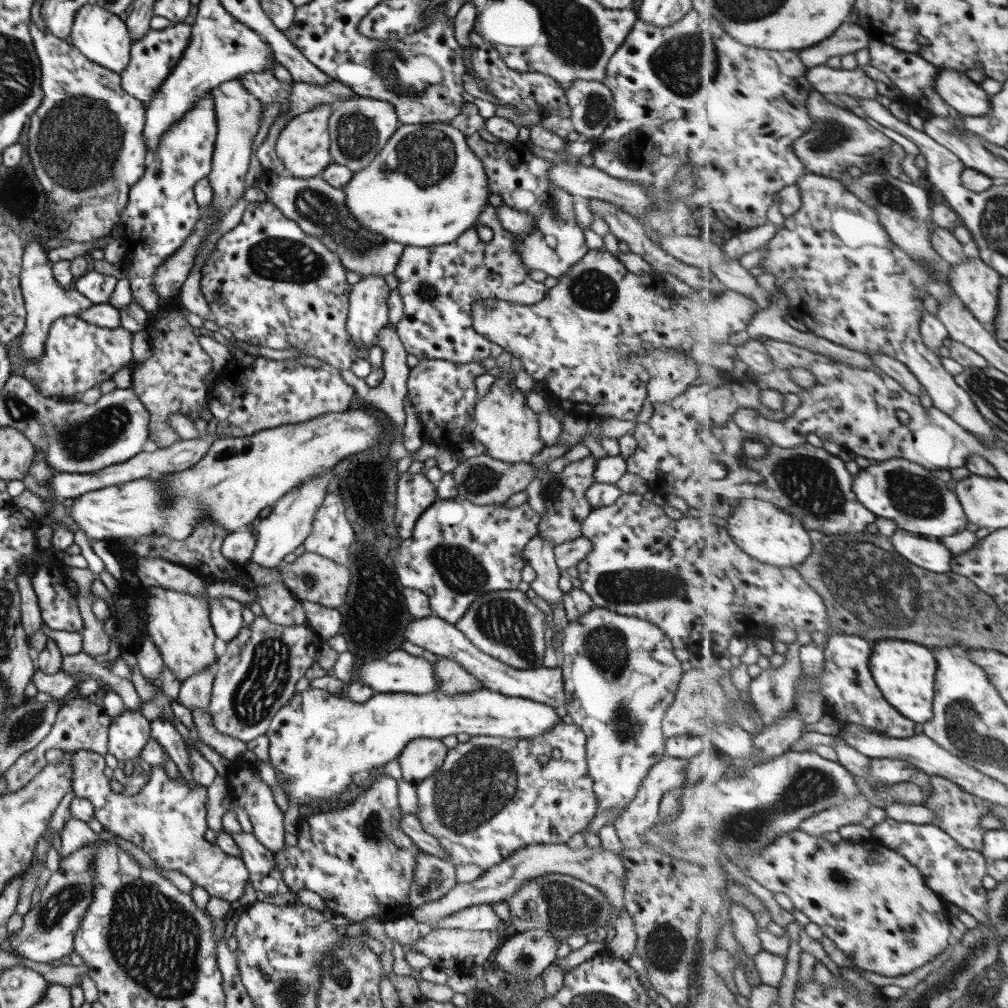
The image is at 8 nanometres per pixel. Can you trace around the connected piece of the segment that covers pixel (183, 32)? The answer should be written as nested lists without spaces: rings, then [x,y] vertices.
[[[180,23],[161,30],[150,28],[144,38],[132,42],[129,65],[121,73],[121,86],[124,93],[140,100],[147,108],[154,94],[159,92],[159,87],[164,85],[172,69],[178,64],[182,52],[190,42],[190,34],[192,34],[190,25]]]

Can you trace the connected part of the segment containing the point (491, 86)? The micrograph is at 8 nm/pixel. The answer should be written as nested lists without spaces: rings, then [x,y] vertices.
[[[474,30],[470,31],[470,63],[473,67],[474,82],[480,91],[489,93],[498,101],[514,107],[518,114],[538,112],[542,118],[560,116],[562,119],[572,119],[572,110],[565,96],[566,91],[554,78],[540,72],[522,73],[512,70],[506,66],[502,55],[494,49],[494,46]]]

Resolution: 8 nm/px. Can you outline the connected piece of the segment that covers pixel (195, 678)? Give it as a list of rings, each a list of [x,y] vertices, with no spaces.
[[[212,667],[202,670],[198,674],[192,674],[190,678],[181,683],[179,696],[177,697],[178,702],[188,708],[188,710],[200,708],[200,710],[208,712],[214,680],[215,669]]]

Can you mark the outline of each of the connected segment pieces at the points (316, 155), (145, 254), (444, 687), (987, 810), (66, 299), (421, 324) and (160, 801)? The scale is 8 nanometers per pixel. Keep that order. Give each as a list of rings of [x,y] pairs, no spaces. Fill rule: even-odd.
[[[318,104],[313,110],[293,117],[286,123],[286,127],[280,132],[275,150],[289,176],[303,179],[316,177],[333,162],[328,124],[331,115],[331,104]]]
[[[208,94],[164,134],[144,174],[130,187],[127,206],[120,214],[115,231],[122,236],[121,244],[125,247],[122,266],[130,281],[132,298],[147,312],[156,311],[162,301],[154,287],[158,266],[184,246],[184,240],[188,240],[200,219],[194,186],[212,170],[216,138],[215,103]]]
[[[442,656],[437,657],[436,663],[432,664],[436,669],[436,675],[440,677],[439,688],[436,692],[453,696],[453,694],[466,694],[482,687],[476,676],[464,670],[458,662]]]
[[[933,775],[933,778],[935,783],[938,784],[938,789],[928,799],[927,804],[938,814],[938,819],[934,821],[934,824],[940,826],[942,830],[946,830],[945,832],[948,832],[960,845],[983,851],[989,831],[982,826],[982,818],[994,813],[994,803],[966,791],[956,781],[952,781],[948,777]]]
[[[29,241],[24,244],[22,270],[20,271],[20,284],[25,307],[27,310],[26,326],[19,335],[22,351],[25,353],[25,363],[43,358],[44,344],[50,325],[64,315],[78,315],[80,311],[90,308],[93,302],[82,296],[76,289],[64,290],[53,275],[53,262],[48,259],[48,250],[37,241]]]
[[[490,204],[484,208],[474,226],[464,230],[456,240],[448,244],[441,244],[437,247],[406,245],[398,266],[396,266],[395,274],[398,278],[398,292],[404,304],[404,315],[395,328],[406,353],[417,356],[418,359],[442,359],[462,364],[480,363],[484,358],[495,359],[505,352],[498,344],[473,330],[472,303],[482,299],[500,299],[531,305],[544,300],[549,290],[543,282],[536,282],[530,277],[526,267],[522,265],[522,255],[518,251],[518,239],[502,227],[497,210]],[[478,224],[483,224],[493,230],[493,238],[489,242],[480,239],[476,231]]]
[[[77,750],[72,756],[71,790],[80,798],[87,798],[94,805],[95,819],[106,831],[129,840],[154,859],[161,870],[182,871],[193,885],[205,888],[209,895],[231,903],[238,900],[248,882],[249,872],[241,857],[222,852],[214,842],[206,840],[207,787],[188,784],[186,778],[169,777],[165,768],[152,766],[150,779],[134,795],[118,793],[110,787],[104,775],[104,756],[89,750]]]

